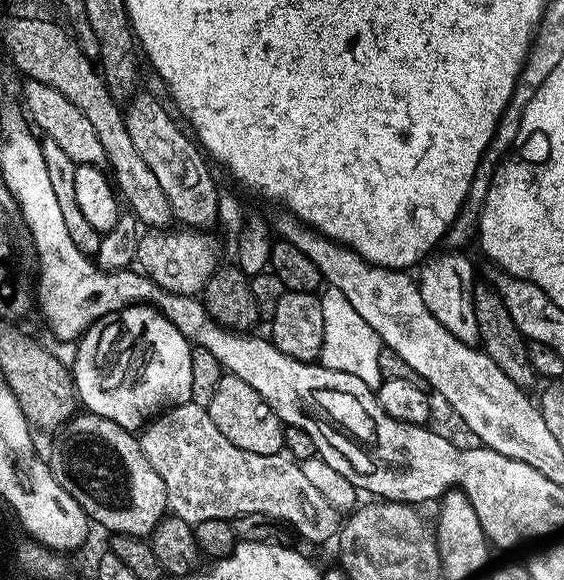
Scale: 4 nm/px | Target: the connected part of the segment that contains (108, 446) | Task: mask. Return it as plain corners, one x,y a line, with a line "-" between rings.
78,412
56,431
53,443
49,446
47,461
49,470
59,480
59,484
83,508
90,523
109,530
110,535
129,534
142,538
152,534
159,520
166,517
169,501
167,488
163,488
163,480
159,480
159,472
151,468
147,456
143,452
138,435
132,430
124,430
119,424
107,420
98,414

